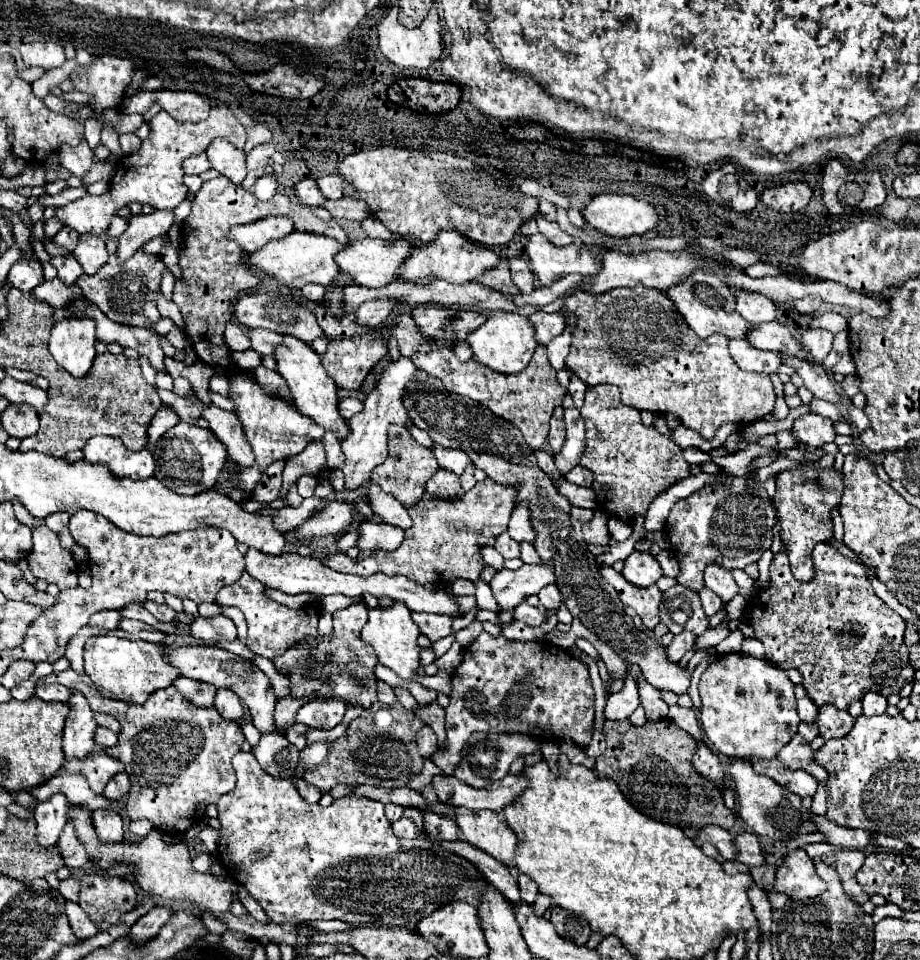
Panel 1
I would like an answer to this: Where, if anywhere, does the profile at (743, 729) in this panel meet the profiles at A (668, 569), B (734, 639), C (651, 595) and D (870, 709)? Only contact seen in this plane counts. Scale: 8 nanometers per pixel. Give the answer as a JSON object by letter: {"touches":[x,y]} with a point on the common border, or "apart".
{"A":"apart","B":{"touches":[728,653]},"C":"apart","D":"apart"}

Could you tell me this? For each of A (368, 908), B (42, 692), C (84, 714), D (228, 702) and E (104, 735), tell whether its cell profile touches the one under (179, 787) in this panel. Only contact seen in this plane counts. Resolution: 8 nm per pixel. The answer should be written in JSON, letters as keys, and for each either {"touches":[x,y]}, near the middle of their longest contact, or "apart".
{"A":{"touches":[235,777]},"B":{"touches":[54,683]},"C":{"touches":[84,697]},"D":{"touches":[224,717]},"E":{"touches":[113,745]}}

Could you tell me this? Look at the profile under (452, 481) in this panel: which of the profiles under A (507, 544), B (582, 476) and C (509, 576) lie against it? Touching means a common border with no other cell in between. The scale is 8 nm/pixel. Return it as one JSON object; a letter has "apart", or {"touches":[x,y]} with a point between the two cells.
{"A":"apart","B":"apart","C":"apart"}

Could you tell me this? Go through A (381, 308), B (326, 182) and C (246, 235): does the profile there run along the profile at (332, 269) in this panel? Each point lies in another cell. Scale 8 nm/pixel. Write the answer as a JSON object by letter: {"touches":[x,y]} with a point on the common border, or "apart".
{"A":"apart","B":"apart","C":{"touches":[270,240]}}

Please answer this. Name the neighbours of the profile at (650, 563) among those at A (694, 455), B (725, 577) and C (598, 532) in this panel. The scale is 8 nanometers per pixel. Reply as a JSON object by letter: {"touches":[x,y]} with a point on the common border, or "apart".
{"A":"apart","B":"apart","C":"apart"}

